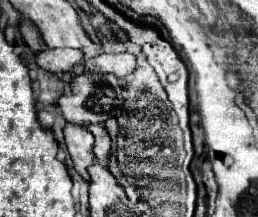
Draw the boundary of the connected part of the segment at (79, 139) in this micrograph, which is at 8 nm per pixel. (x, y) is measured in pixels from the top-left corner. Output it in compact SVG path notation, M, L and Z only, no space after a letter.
M67 124L63 128L65 144L73 160L73 168L81 174L81 178L89 180L87 166L93 164L93 134L89 134L87 128L81 128L77 124Z

